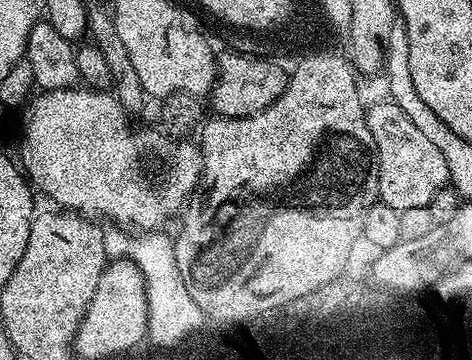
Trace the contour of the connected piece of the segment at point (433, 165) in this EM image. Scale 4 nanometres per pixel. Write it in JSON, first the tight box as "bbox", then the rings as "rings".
{"bbox":[367,101,449,211],"rings":[[[385,101],[367,108],[368,128],[374,137],[378,181],[380,182],[379,202],[396,211],[427,207],[436,193],[449,182],[446,157],[422,134],[422,129],[402,113],[397,103]]]}

